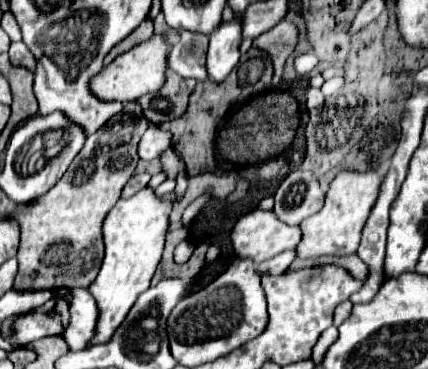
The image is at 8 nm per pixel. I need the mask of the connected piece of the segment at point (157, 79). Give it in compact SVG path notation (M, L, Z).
M153 34L149 40L137 44L129 52L117 56L111 64L103 66L103 70L91 78L89 86L93 90L93 96L107 100L107 102L117 100L117 102L125 104L125 102L133 102L133 100L141 98L143 94L157 92L163 86L163 80L165 80L167 52L169 52L169 46L165 44L163 36Z

